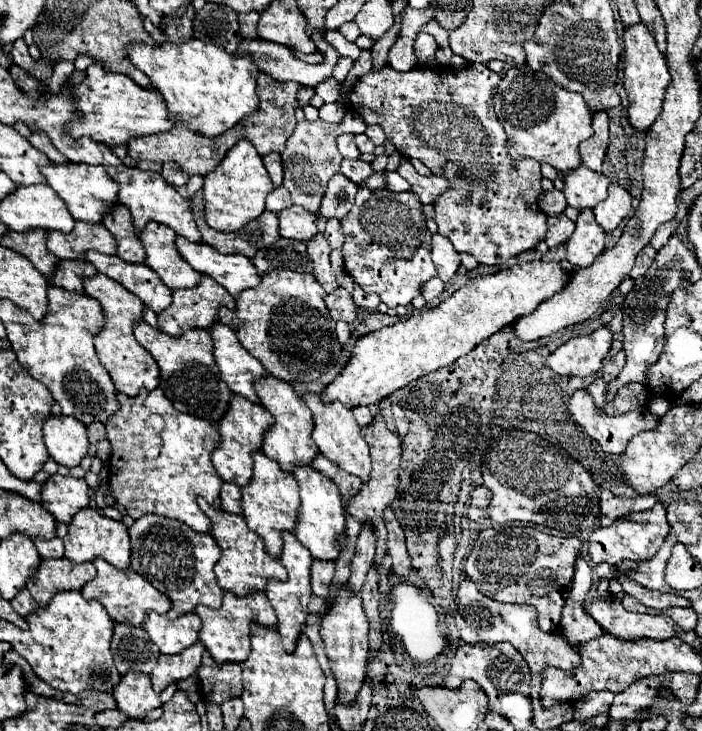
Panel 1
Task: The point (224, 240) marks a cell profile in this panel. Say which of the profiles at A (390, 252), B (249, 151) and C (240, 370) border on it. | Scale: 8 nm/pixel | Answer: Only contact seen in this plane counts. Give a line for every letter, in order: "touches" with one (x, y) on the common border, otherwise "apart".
A: apart
B: touches (219, 230)
C: apart

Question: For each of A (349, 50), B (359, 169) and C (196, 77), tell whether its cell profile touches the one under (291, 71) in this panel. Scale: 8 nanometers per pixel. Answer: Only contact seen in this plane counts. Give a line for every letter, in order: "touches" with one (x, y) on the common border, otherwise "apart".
A: touches (332, 46)
B: apart
C: touches (249, 59)

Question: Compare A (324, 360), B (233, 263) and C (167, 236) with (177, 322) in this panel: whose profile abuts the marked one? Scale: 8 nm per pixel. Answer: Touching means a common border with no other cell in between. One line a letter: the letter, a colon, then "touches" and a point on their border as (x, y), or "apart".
A: touches (226, 308)
B: touches (221, 285)
C: touches (188, 288)

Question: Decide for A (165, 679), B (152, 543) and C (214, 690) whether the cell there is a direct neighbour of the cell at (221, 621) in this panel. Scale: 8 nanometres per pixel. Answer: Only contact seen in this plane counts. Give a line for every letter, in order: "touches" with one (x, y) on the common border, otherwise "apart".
A: touches (203, 644)
B: touches (210, 606)
C: touches (229, 661)

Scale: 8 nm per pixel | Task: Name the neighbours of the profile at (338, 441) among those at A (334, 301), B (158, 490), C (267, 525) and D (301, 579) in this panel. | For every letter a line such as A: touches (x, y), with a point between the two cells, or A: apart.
A: apart
B: apart
C: apart
D: apart

